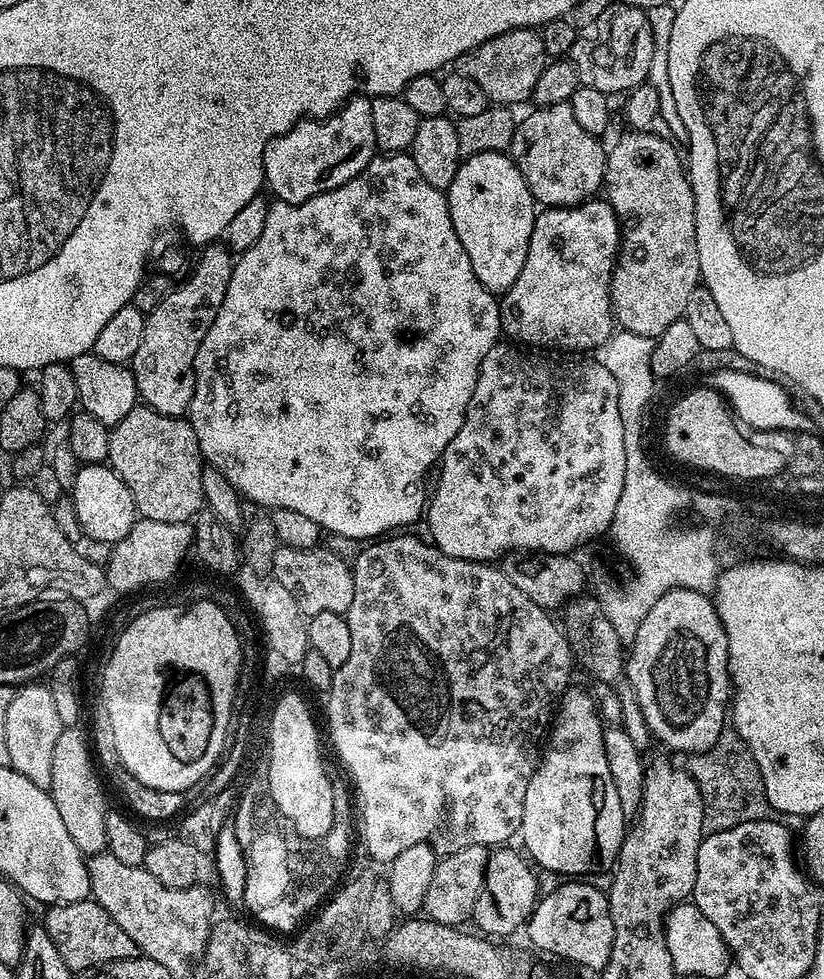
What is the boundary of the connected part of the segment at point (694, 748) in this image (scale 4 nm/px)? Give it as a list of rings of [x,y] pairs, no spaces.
[[[675,588],[666,594],[662,594],[662,598],[658,598],[658,602],[654,602],[654,606],[650,609],[650,614],[646,614],[646,618],[642,618],[642,622],[638,626],[638,634],[630,641],[630,647],[627,649],[626,684],[632,693],[632,699],[636,700],[640,707],[638,713],[639,719],[649,728],[651,739],[655,741],[656,744],[665,744],[666,747],[673,748],[676,752],[689,754],[710,751],[721,743],[722,738],[720,738],[720,731],[723,730],[724,724],[726,728],[726,709],[730,704],[728,639],[726,638],[726,630],[722,626],[722,622],[716,613],[715,603],[713,603],[705,593],[695,592],[689,588]]]

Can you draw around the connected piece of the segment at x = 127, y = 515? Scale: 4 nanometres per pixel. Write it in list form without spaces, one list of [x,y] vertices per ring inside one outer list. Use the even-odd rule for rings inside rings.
[[[107,463],[86,464],[77,467],[72,480],[72,512],[80,528],[92,540],[100,544],[115,546],[136,525],[138,513],[136,503],[122,478]]]

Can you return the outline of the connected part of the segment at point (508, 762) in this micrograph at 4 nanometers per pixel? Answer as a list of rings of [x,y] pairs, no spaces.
[[[392,534],[387,538],[377,539],[375,542],[361,547],[364,549],[357,554],[356,560],[353,559],[351,561],[352,577],[354,578],[354,602],[350,602],[350,610],[346,613],[348,625],[350,626],[350,658],[346,658],[346,662],[341,668],[333,671],[332,686],[326,692],[326,697],[328,697],[328,716],[326,716],[326,722],[330,726],[330,734],[327,739],[332,743],[333,750],[340,755],[341,762],[339,761],[339,763],[342,765],[343,771],[350,777],[350,784],[355,792],[354,800],[358,805],[359,819],[360,816],[364,819],[364,825],[361,828],[359,825],[358,828],[359,839],[360,836],[364,839],[364,848],[374,859],[384,860],[383,862],[391,862],[394,858],[398,858],[398,854],[402,854],[402,850],[406,850],[410,846],[418,846],[419,844],[429,844],[436,851],[437,857],[442,857],[448,856],[451,852],[462,850],[466,846],[474,846],[475,844],[500,846],[505,842],[511,841],[508,839],[511,836],[515,837],[519,833],[520,823],[522,822],[522,806],[526,806],[526,786],[530,786],[530,778],[534,774],[536,765],[542,755],[542,741],[549,731],[554,709],[560,697],[564,695],[564,689],[569,687],[571,680],[568,679],[572,676],[572,668],[574,669],[572,648],[568,645],[568,639],[564,637],[561,625],[557,621],[555,624],[548,617],[551,616],[549,609],[530,602],[530,598],[526,598],[526,594],[522,594],[522,590],[518,590],[518,586],[514,586],[514,582],[510,582],[506,578],[506,574],[499,567],[478,560],[450,558],[450,554],[442,554],[442,550],[438,550],[436,545],[427,539],[424,539],[424,541],[419,540],[416,536],[404,535],[408,534]]]

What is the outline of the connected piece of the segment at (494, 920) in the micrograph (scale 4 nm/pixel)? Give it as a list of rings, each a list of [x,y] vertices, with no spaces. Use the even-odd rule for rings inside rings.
[[[500,846],[489,851],[484,888],[478,894],[478,902],[474,902],[472,911],[471,923],[477,924],[481,928],[477,929],[488,938],[508,936],[515,928],[523,929],[532,917],[532,911],[536,909],[538,891],[536,892],[536,876],[532,873],[533,865],[519,851],[516,853],[508,847],[512,846]]]

